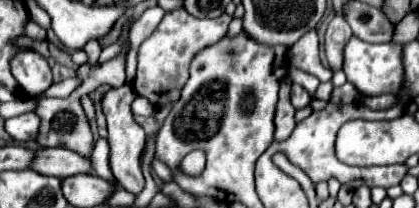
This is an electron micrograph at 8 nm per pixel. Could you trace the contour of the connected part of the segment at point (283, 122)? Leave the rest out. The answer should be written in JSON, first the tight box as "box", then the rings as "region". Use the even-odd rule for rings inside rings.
{"box":[275,79,295,141],"region":[[[283,79],[281,89],[279,89],[277,113],[275,113],[275,139],[277,141],[287,139],[295,127],[295,109],[289,101],[289,89],[291,89],[291,81]]]}

